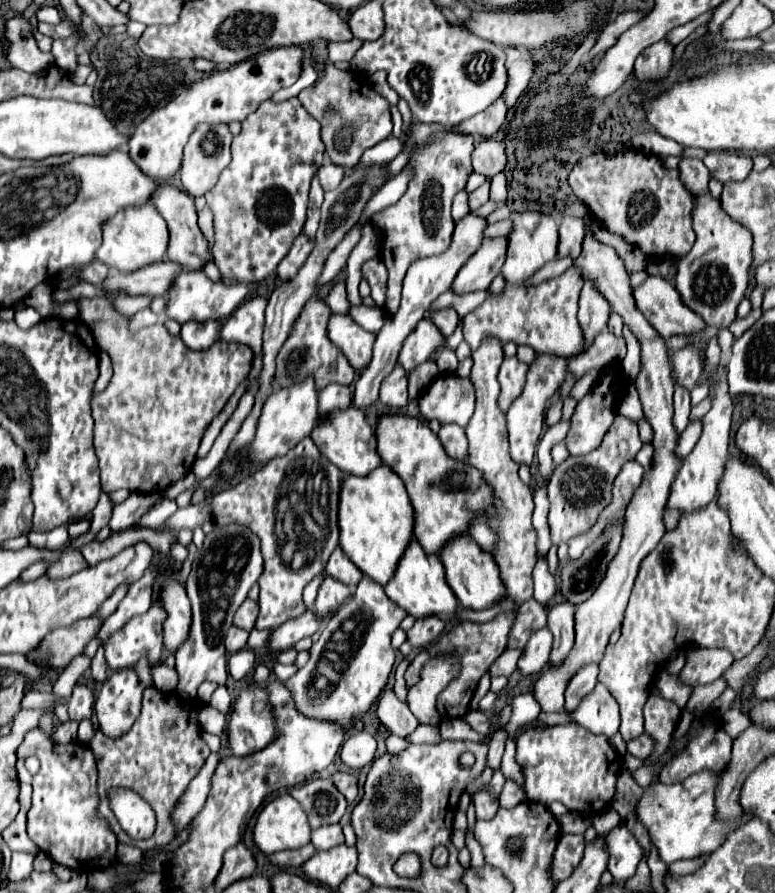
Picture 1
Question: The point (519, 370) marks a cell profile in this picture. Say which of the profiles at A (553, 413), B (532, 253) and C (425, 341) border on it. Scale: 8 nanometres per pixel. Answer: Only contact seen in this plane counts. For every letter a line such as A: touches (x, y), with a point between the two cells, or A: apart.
A: apart
B: apart
C: apart

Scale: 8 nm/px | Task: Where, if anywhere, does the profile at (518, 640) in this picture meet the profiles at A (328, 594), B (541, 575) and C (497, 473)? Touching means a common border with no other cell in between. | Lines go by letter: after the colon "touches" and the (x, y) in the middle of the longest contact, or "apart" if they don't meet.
A: apart
B: touches (540, 602)
C: touches (525, 601)

